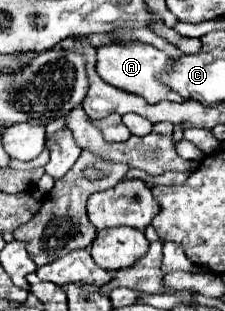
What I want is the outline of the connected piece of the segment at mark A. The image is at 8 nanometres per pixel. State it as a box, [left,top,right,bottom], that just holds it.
[97,43,183,103]

